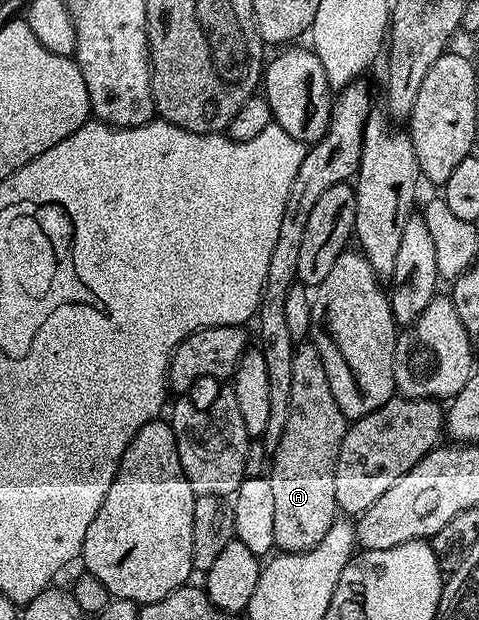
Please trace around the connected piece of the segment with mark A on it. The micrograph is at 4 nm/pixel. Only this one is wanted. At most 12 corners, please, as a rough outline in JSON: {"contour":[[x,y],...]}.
{"contour":[[299,345],[268,470],[277,549],[335,523],[348,419],[315,345]]}

